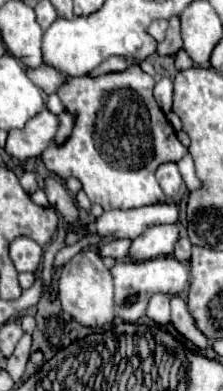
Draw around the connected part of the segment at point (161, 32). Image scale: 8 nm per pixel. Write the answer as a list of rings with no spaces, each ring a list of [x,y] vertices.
[[[157,19],[157,21],[153,21],[151,27],[149,27],[149,35],[151,35],[157,43],[161,43],[163,37],[165,37],[167,27],[169,27],[169,21],[167,21],[167,19]]]

